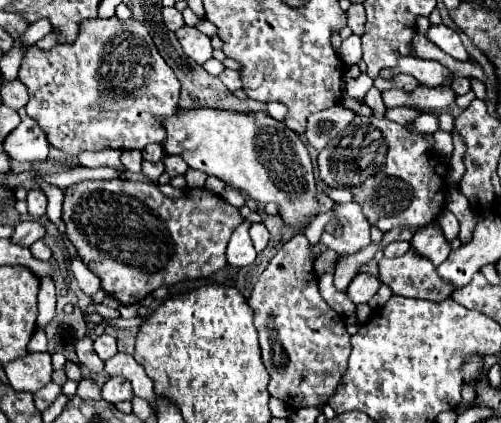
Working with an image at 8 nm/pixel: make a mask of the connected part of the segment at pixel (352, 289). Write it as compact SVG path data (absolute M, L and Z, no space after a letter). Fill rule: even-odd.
M357 274L351 280L351 284L347 286L345 294L349 296L349 300L353 304L363 304L363 302L369 302L377 294L379 286L381 286L381 282L375 276L371 276L371 274Z

